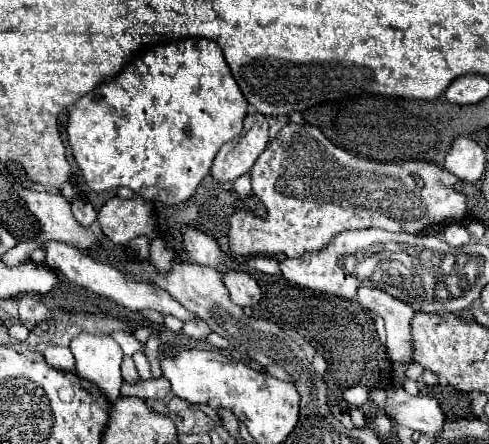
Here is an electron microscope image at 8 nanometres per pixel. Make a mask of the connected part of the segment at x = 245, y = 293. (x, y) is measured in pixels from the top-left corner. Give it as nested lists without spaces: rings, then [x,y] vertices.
[[[227,272],[227,290],[237,306],[257,306],[261,300],[261,288],[247,272]]]

